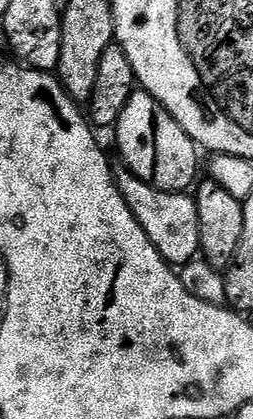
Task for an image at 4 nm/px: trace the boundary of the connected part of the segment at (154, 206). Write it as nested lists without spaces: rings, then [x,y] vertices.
[[[130,171],[115,173],[115,184],[118,185],[129,211],[141,223],[145,235],[157,247],[157,251],[172,267],[182,267],[200,256],[199,248],[199,220],[194,196],[186,192],[160,193],[149,183],[145,183]]]

